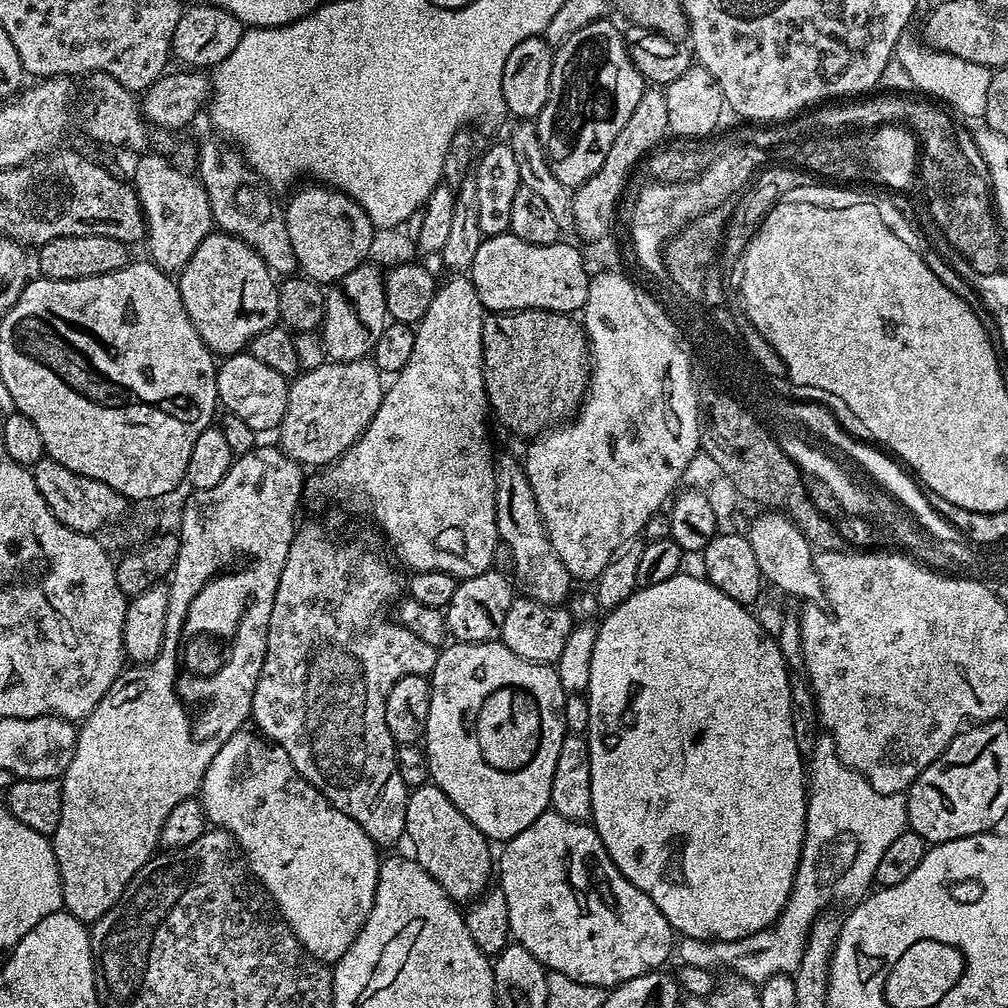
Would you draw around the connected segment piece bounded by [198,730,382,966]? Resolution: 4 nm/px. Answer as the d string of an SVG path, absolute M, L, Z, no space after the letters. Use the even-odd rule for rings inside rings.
M248 731L226 738L222 750L214 754L198 799L207 823L236 839L249 873L263 884L305 950L316 960L335 965L370 914L381 853L354 818L342 814L298 774L286 750Z

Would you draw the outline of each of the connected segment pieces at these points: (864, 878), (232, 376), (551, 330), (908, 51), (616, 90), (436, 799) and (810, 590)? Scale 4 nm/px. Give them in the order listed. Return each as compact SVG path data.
M827 734L818 736L806 772L810 783L806 788L808 813L804 819L804 845L790 898L780 917L771 928L741 940L713 942L685 936L674 948L675 955L680 955L680 964L716 970L729 968L732 971L729 973L757 986L772 976L794 974L802 962L808 932L821 913L827 913L831 904L843 900L859 901L873 887L883 852L908 828L907 795L903 792L878 794L864 776L840 761L832 737Z
M251 351L237 352L235 356L227 357L216 369L216 395L225 413L242 418L246 426L250 426L258 434L264 434L271 430L279 429L280 420L286 414L286 402L288 401L289 381L278 370L270 370L254 358Z
M525 310L523 312L494 312L484 317L482 326L482 342L484 343L484 394L489 409L496 411L496 416L516 436L536 438L541 434L571 421L580 411L584 397L588 391L590 379L590 349L588 347L588 333L584 331L583 323L575 315L567 312L541 312L539 310Z
M901 39L896 45L894 60L897 65L900 63L900 68L908 75L909 82L920 91L917 93L932 97L944 104L948 102L960 113L976 120L983 119L993 69L978 66L974 62L966 62L949 52L938 52L935 48L925 46L919 39L916 39L917 41L908 39Z
M605 18L590 22L590 26L582 26L582 30L574 30L574 34L570 34L570 38L555 49L550 94L546 98L546 106L534 120L549 168L569 190L579 188L604 165L610 146L623 137L626 122L630 114L634 114L634 106L638 106L638 98L642 98L646 87L645 79L631 60L625 33L620 28L616 29L610 21Z
M429 782L411 789L406 797L406 818L406 836L409 841L412 839L415 860L424 867L426 874L430 874L430 878L434 878L434 882L438 882L438 886L442 886L442 890L446 890L452 900L472 902L485 893L490 884L488 879L494 876L494 856L488 853L489 841L453 806L441 788Z
M768 510L764 513L765 516L749 523L746 533L750 546L754 546L754 558L758 558L760 575L769 585L781 588L785 597L795 598L797 601L808 600L804 602L823 601L824 588L820 584L820 575L816 572L814 549L800 533L799 526L779 511Z

